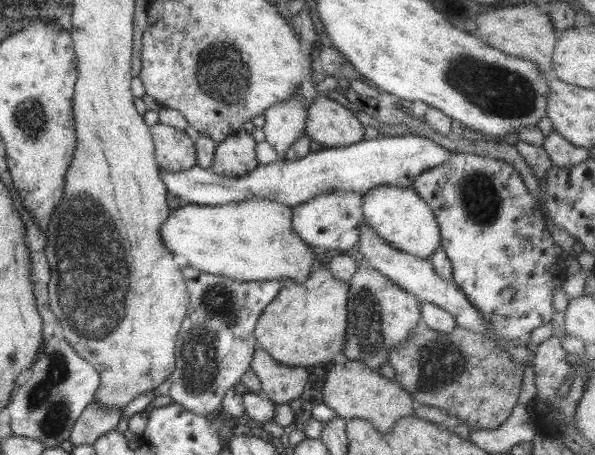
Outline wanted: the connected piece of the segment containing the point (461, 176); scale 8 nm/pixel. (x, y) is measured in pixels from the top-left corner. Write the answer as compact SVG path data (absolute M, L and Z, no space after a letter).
M453 153L453 157L449 161L439 165L435 168L431 168L417 175L415 182L412 187L419 193L419 196L431 207L439 229L441 229L441 243L442 250L446 253L449 261L452 263L452 282L459 286L459 290L465 294L465 297L469 300L469 303L485 318L493 335L493 340L507 340L507 342L513 342L513 344L529 344L531 338L531 332L535 330L541 324L549 324L551 318L556 314L555 308L553 307L553 292L563 284L563 280L567 278L564 268L561 266L560 259L565 255L565 252L555 245L553 238L550 236L547 225L545 225L545 214L541 210L541 204L535 197L529 193L521 175L513 165L492 158L491 156L476 155L475 153Z

